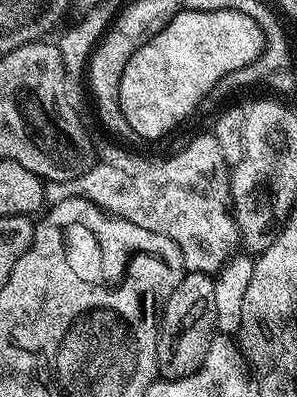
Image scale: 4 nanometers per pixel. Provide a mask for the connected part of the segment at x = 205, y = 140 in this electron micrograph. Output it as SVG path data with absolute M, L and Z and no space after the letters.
M209 133L195 136L182 151L175 152L162 163L137 163L134 167L120 167L117 163L97 161L92 169L83 173L83 177L46 186L45 197L49 201L86 199L114 219L131 221L131 225L139 225L143 229L166 235L171 241L175 241L181 254L181 267L186 272L198 271L204 275L216 276L226 266L230 258L229 250L233 246L236 248L239 243L231 210L231 171L228 166L225 168L221 151L223 145L216 134Z

